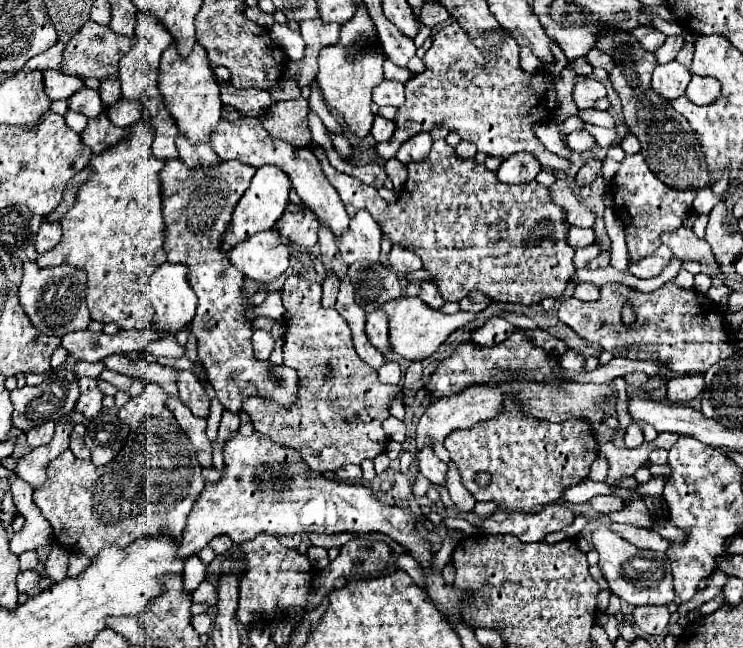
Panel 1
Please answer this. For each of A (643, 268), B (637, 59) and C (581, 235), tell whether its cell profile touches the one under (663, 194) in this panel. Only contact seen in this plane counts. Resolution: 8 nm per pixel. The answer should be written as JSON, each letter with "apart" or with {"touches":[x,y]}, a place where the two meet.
{"A":{"touches":[647,255]},"B":{"touches":[661,180]},"C":"apart"}

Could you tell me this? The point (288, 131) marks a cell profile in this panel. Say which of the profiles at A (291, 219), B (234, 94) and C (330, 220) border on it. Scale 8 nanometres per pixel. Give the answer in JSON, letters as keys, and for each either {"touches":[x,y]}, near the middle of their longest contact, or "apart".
{"A":"apart","B":{"touches":[265,109]},"C":{"touches":[279,138]}}

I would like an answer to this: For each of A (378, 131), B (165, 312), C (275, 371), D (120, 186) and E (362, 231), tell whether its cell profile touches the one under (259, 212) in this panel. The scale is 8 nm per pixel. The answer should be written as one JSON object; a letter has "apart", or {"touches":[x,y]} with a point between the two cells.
{"A":"apart","B":"apart","C":{"touches":[231,212]},"D":"apart","E":"apart"}

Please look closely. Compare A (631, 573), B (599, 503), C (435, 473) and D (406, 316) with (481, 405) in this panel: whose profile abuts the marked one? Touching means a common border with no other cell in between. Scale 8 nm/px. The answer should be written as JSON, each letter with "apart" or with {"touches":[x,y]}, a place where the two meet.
{"A":"apart","B":"apart","C":{"touches":[418,458]},"D":"apart"}

